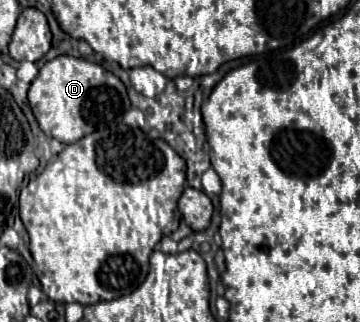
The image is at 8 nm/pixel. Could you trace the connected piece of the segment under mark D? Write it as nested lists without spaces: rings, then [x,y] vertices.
[[[58,55],[46,61],[28,89],[28,103],[40,129],[62,143],[76,143],[84,135],[120,123],[130,109],[130,99],[124,83],[102,65],[82,57]]]

